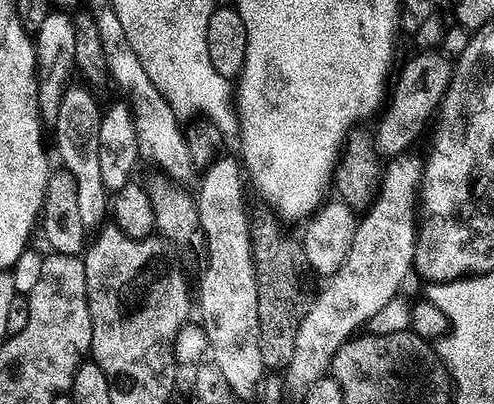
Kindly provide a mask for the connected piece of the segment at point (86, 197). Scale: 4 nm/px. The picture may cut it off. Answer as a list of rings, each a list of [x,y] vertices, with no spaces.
[[[67,86],[63,90],[58,109],[52,114],[54,120],[54,144],[58,147],[61,167],[71,172],[76,180],[77,205],[86,226],[92,226],[98,217],[108,210],[108,189],[100,178],[100,122],[103,109],[98,108],[94,96],[86,88]]]

